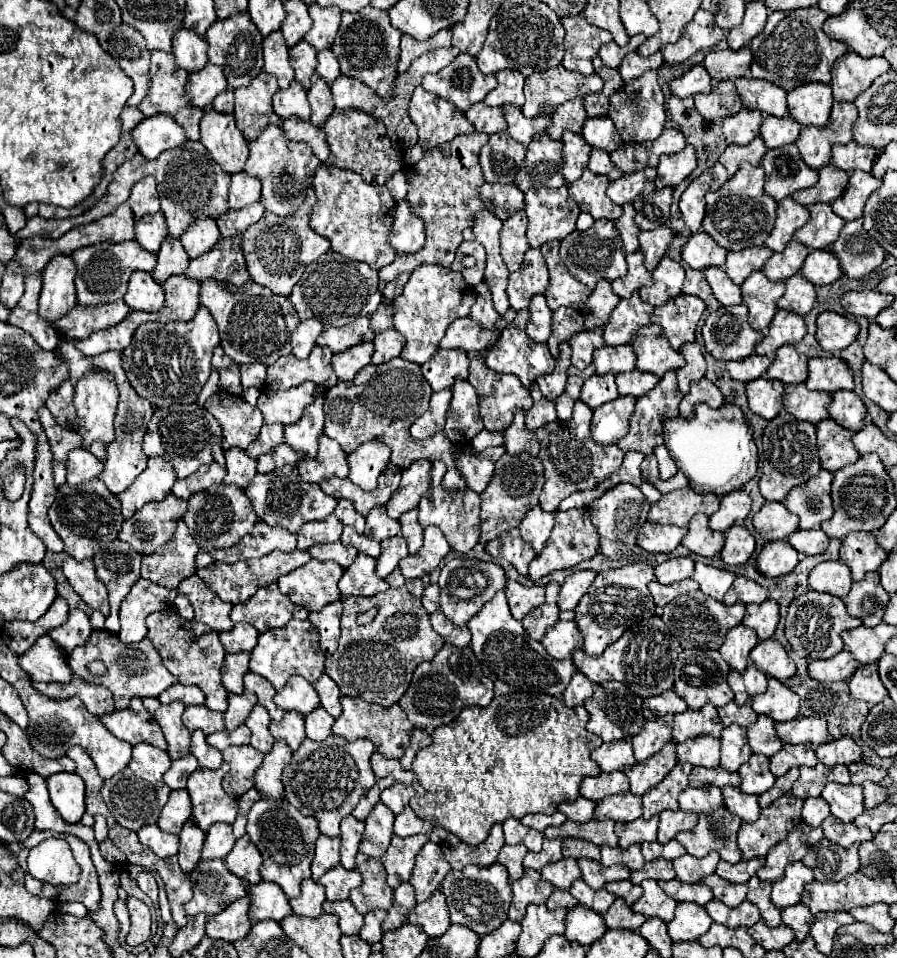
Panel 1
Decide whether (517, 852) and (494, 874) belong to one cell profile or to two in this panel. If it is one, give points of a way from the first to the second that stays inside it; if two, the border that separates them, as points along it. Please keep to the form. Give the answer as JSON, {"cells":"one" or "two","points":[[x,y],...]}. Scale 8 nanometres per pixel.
{"cells":"two","points":[[497,862],[504,866],[504,868],[507,868],[510,880]]}

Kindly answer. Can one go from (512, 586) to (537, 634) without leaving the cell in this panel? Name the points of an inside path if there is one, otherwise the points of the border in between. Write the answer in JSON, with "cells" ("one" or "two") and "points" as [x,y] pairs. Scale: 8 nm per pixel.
{"cells":"two","points":[[521,622],[527,616],[527,613],[530,613],[533,609],[544,603],[544,598],[546,597],[545,587]]}

